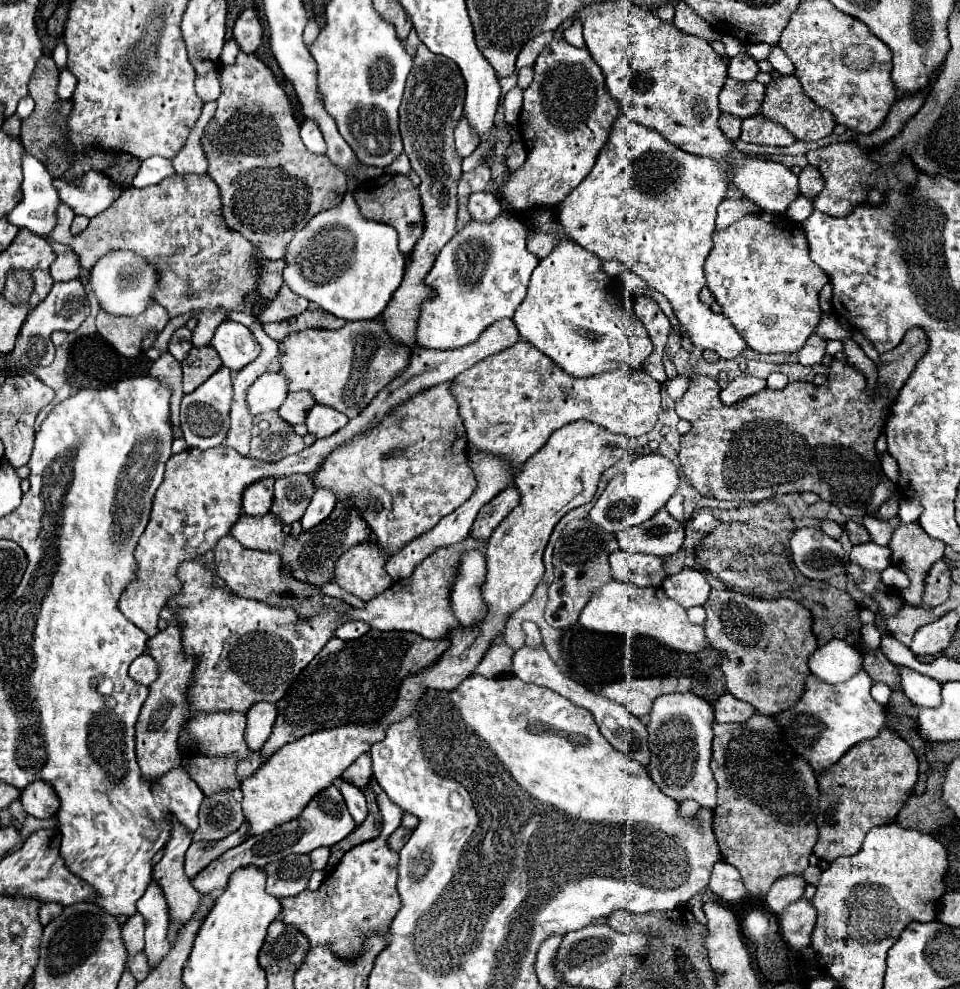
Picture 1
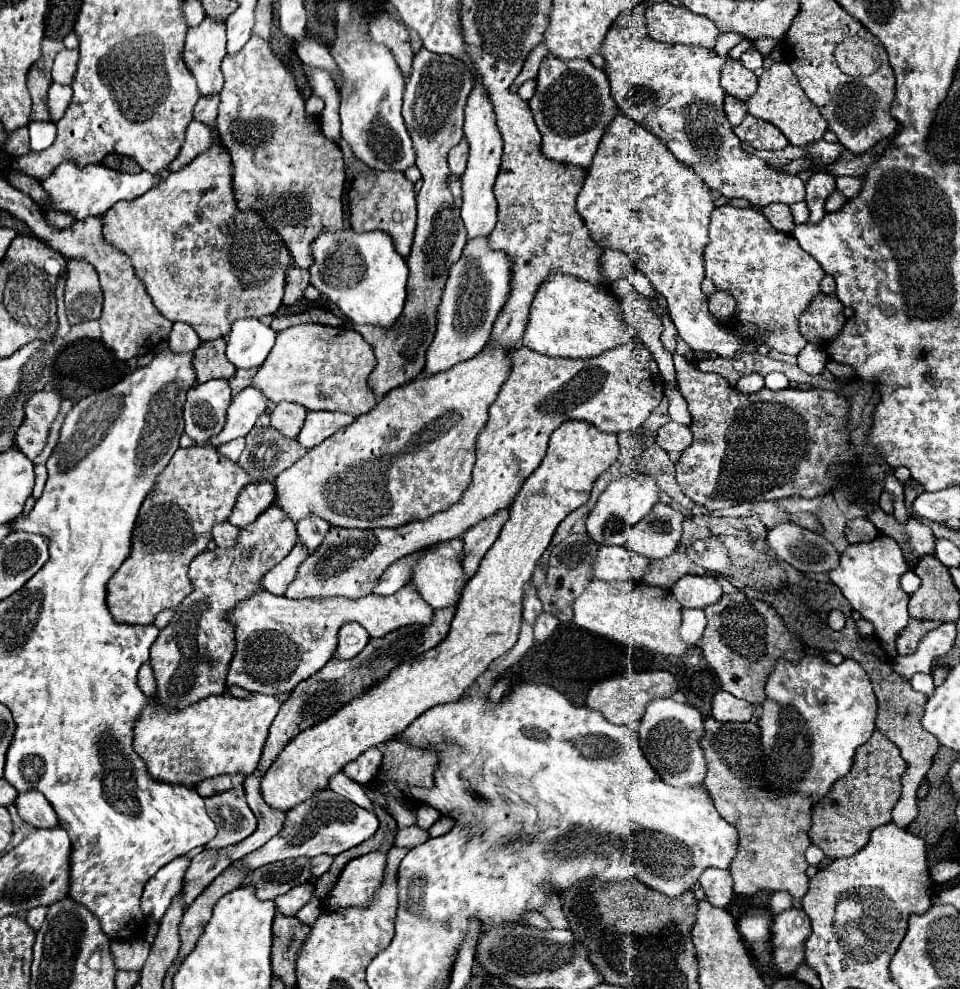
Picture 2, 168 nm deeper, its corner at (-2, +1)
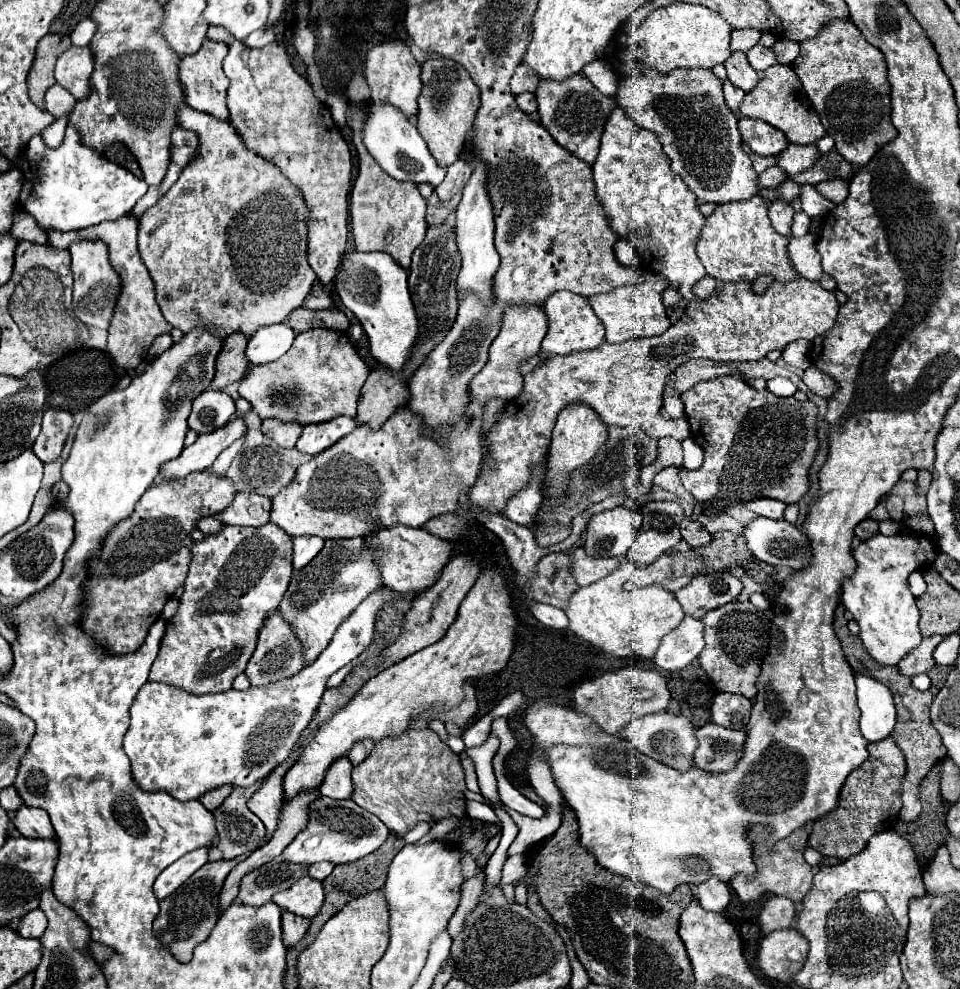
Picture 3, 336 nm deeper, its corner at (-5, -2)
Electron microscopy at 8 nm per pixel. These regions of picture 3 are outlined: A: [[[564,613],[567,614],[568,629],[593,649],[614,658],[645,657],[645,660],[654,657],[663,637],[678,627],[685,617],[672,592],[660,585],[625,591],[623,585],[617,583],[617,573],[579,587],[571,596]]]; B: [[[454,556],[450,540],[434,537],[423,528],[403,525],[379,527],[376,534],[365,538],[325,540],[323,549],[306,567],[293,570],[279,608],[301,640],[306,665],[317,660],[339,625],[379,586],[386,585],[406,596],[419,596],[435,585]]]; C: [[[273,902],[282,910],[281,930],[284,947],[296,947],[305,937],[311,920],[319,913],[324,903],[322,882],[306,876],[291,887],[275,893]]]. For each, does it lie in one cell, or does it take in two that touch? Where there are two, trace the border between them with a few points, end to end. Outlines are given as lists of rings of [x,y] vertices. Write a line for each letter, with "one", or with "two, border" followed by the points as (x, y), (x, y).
A: one
B: two, border (364, 538), (373, 549), (375, 563), (380, 569), (379, 574), (382, 584)
C: two, border (282, 910), (288, 910), (310, 920)

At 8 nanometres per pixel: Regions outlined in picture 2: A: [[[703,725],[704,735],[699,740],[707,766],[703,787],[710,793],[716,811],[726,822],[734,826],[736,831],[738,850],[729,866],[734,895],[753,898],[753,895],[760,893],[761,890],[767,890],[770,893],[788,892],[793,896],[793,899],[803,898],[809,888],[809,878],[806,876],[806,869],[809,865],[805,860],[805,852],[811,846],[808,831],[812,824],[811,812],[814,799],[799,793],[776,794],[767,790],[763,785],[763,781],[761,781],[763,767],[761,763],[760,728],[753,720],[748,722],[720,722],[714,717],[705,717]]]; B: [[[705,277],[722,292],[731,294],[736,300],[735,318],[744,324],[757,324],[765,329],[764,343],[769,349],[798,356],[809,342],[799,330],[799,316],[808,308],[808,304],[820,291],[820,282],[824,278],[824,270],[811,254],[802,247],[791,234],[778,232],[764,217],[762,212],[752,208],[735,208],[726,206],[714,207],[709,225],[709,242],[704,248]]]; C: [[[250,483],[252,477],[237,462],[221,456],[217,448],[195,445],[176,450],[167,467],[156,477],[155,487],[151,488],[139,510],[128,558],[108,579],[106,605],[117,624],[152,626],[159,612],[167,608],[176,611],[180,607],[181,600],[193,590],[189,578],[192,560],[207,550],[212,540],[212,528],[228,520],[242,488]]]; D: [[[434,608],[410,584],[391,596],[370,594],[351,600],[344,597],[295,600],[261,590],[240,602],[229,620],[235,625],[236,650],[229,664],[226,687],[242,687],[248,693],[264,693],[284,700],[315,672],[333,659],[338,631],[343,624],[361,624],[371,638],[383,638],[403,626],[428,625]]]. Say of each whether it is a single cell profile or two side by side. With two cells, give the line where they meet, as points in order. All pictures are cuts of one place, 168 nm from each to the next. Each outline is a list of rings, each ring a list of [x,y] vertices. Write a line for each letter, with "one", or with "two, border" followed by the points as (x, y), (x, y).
A: one
B: one
C: one
D: one

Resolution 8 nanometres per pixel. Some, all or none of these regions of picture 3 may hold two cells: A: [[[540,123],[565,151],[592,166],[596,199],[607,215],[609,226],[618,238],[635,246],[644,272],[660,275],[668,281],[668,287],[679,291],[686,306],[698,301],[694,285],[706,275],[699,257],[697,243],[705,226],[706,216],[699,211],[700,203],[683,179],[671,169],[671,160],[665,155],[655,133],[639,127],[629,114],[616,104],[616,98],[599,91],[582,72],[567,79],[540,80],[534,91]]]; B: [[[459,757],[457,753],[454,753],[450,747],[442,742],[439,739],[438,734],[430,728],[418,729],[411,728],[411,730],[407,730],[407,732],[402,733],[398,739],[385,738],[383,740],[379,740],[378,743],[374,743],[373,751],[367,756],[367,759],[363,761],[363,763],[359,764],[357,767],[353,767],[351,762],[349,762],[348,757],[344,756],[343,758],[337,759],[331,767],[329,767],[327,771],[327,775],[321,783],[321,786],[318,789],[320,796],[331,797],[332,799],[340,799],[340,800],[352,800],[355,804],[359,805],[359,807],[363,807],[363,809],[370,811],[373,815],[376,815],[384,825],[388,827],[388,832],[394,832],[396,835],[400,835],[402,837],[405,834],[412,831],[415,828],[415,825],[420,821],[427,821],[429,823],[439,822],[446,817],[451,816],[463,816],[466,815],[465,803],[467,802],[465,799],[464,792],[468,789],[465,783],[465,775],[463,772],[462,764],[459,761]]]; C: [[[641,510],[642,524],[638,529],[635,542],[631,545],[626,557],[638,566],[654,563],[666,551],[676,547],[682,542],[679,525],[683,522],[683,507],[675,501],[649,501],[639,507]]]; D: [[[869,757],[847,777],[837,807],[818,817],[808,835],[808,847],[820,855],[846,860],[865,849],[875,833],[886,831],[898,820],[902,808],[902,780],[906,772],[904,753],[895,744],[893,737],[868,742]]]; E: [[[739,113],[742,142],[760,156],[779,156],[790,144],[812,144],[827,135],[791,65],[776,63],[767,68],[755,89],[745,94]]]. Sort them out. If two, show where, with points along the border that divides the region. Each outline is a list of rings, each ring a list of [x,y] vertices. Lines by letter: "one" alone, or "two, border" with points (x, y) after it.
A: two, border (616, 104), (604, 123), (598, 151), (592, 165)
B: two, border (354, 767), (351, 770), (353, 788), (350, 796), (351, 799)
C: one
D: one
E: two, border (740, 116), (749, 116), (773, 124), (783, 133), (789, 144)

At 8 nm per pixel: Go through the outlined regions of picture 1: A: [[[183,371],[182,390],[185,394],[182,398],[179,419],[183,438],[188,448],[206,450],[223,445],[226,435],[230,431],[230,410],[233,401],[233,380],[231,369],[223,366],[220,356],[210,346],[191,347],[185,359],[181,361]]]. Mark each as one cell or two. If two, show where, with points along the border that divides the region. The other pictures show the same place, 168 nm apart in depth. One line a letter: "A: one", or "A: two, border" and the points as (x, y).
A: two, border (223, 366), (220, 366), (194, 390), (185, 394)

